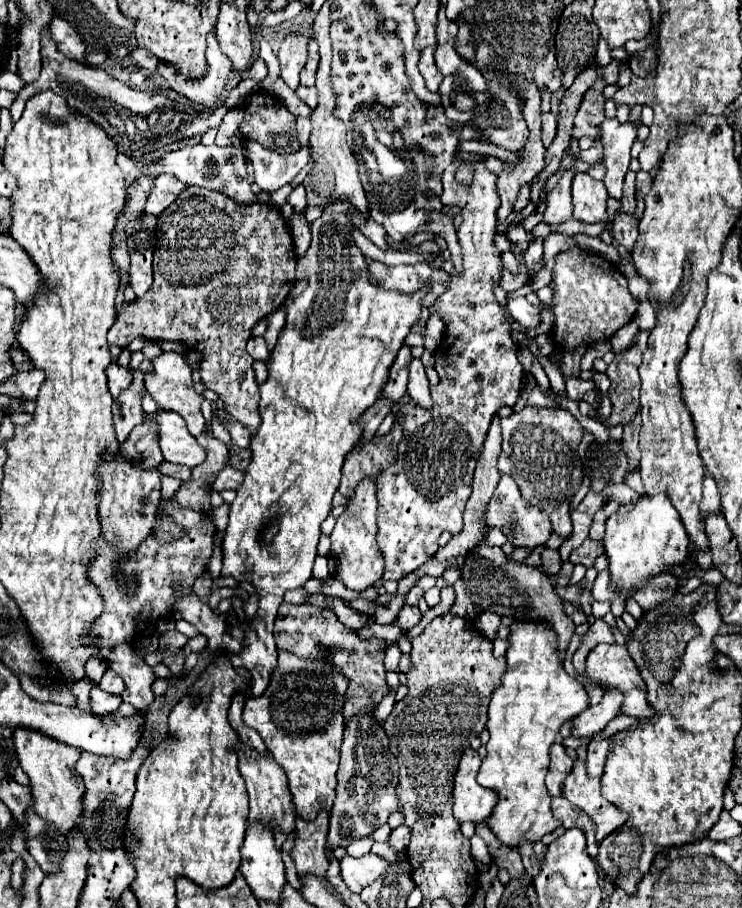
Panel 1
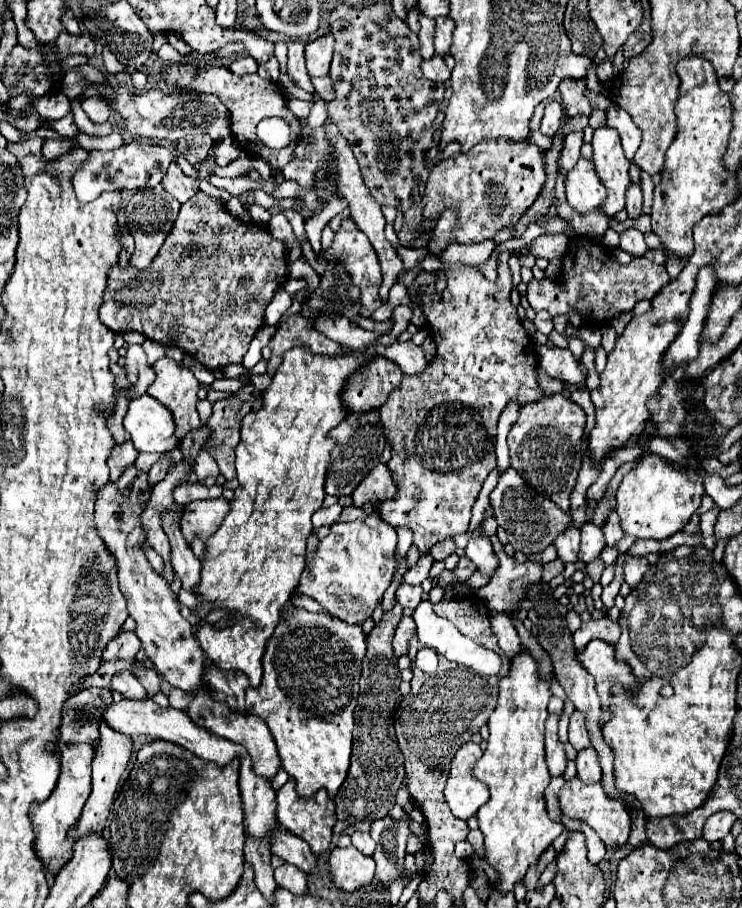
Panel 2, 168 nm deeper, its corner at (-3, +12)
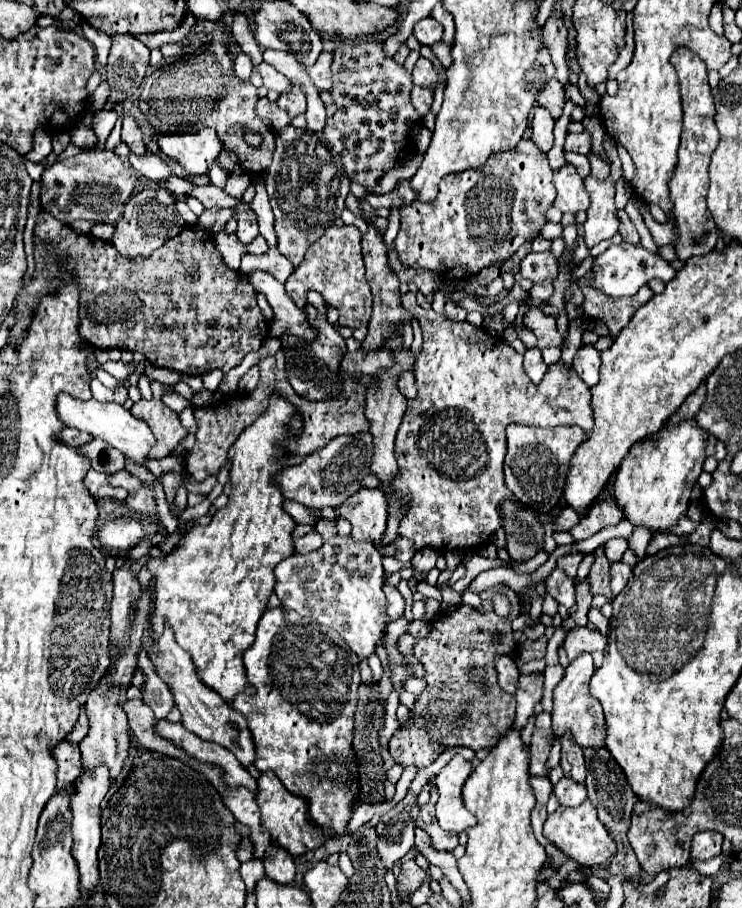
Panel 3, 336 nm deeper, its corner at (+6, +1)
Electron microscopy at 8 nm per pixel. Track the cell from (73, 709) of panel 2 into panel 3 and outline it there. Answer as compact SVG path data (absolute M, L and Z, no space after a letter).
M60 740L54 748L52 748L52 756L58 764L58 790L62 790L64 786L72 784L78 774L82 774L82 762L80 762L80 750L76 742L70 740Z

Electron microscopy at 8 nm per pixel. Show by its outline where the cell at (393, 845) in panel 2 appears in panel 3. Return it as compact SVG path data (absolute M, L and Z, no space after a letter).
M406 794L402 802L396 804L376 826L378 860L386 870L390 870L412 846L414 846L414 822L418 816L416 796Z

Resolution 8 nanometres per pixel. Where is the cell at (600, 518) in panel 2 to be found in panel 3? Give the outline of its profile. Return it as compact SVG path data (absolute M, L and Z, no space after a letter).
M598 546L594 550L594 562L590 566L588 572L588 582L590 582L590 590L592 594L604 594L610 600L614 598L614 594L610 594L610 586L608 586L608 572L610 570L610 560L604 556L604 546Z

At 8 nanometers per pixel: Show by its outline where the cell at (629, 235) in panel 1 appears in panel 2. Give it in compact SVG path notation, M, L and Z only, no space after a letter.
M627 229L625 233L621 233L621 241L619 241L619 249L629 253L631 257L643 257L647 251L651 251L645 243L643 233L639 233L637 229Z

